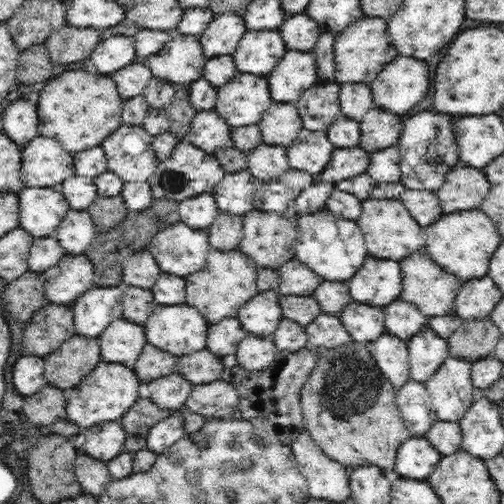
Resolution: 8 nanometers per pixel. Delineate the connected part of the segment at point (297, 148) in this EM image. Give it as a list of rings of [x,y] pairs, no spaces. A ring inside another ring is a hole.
[[[303,128],[286,154],[290,167],[318,177],[330,162],[332,151],[335,149],[327,138],[326,131]]]

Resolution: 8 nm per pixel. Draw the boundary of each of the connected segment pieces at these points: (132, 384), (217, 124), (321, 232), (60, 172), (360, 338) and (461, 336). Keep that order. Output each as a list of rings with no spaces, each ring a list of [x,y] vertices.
[[[101,360],[78,386],[67,391],[64,408],[67,413],[66,421],[77,424],[83,430],[98,423],[121,419],[139,397],[138,385],[134,369],[122,363],[107,363]]]
[[[212,110],[198,111],[191,122],[187,140],[207,153],[213,153],[218,148],[231,143],[231,127],[222,117]]]
[[[323,209],[316,214],[295,217],[295,221],[297,225],[295,257],[323,280],[348,282],[369,255],[363,232],[354,220],[336,217],[330,210]]]
[[[34,138],[28,146],[22,147],[20,177],[28,187],[59,187],[60,182],[75,174],[73,154],[66,151],[52,138]]]
[[[352,300],[342,309],[339,319],[352,340],[366,344],[386,332],[383,309]]]
[[[490,317],[464,319],[447,338],[449,355],[474,363],[491,355],[500,337],[500,329]]]

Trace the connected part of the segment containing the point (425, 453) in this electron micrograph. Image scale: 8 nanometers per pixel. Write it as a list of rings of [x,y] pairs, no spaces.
[[[411,436],[398,447],[394,471],[404,479],[426,480],[441,457],[425,436]]]

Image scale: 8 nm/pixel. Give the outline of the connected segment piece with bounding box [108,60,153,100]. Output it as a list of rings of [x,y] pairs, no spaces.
[[[140,60],[129,64],[126,68],[118,70],[118,72],[112,72],[108,76],[114,78],[118,93],[122,94],[121,98],[123,100],[142,95],[144,88],[148,86],[153,78],[148,65]]]

